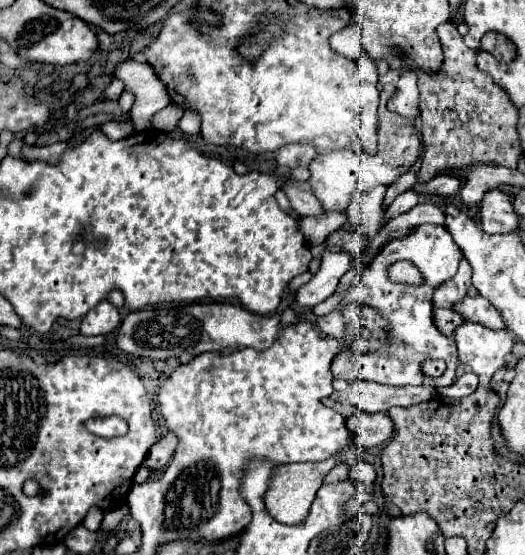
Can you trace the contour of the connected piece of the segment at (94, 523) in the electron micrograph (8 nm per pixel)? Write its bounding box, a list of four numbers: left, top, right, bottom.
[82,508,102,530]

